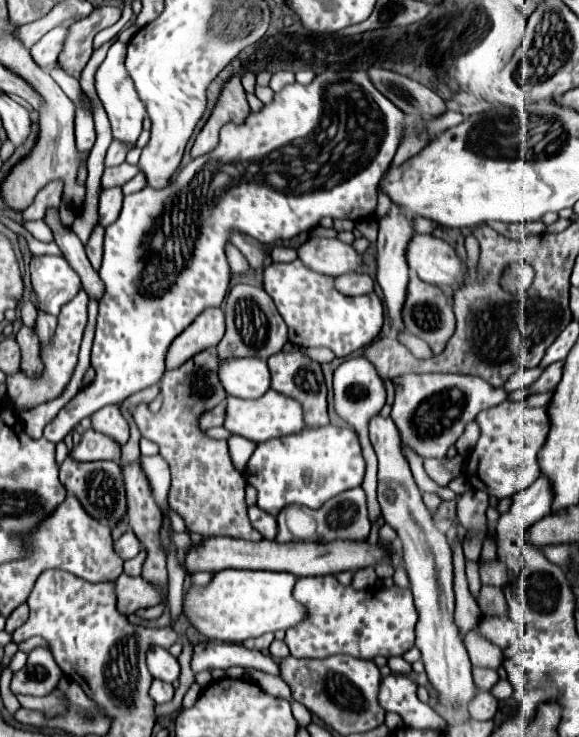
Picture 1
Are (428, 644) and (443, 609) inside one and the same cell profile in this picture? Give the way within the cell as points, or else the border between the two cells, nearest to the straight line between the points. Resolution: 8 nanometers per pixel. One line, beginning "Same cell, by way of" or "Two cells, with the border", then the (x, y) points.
Same cell, by way of (437, 641)

